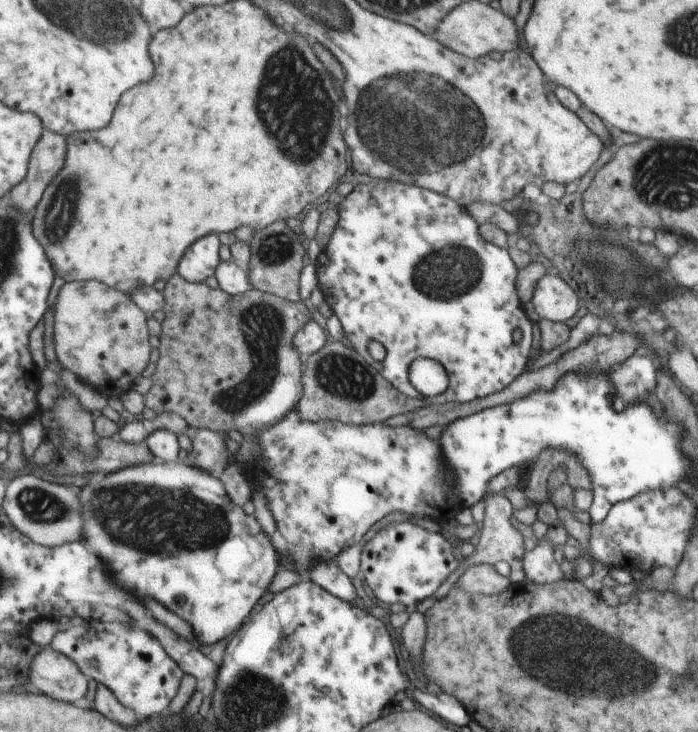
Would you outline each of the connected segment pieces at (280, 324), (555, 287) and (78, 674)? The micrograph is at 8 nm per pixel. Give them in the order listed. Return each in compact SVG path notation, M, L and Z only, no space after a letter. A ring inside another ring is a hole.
M177 274L166 280L165 289L161 293L165 300L162 310L165 317L160 323L157 349L163 355L155 372L154 385L142 396L144 406L157 416L162 412L175 413L193 428L239 432L242 438L233 455L235 462L240 466L255 462L257 432L279 422L303 396L301 376L305 370L305 356L293 350L291 338L309 321L307 308L301 302L289 302L257 288L236 295L225 294L217 288L209 290L203 281L192 283Z
M544 274L533 288L529 300L539 320L565 322L577 312L577 296L560 276Z
M51 644L41 646L43 650L39 652L39 656L35 656L33 664L29 666L29 680L38 692L43 695L50 696L61 702L69 702L73 705L84 705L85 698L89 694L89 679L81 672L79 665L71 658L67 658L65 654L57 652L51 648Z

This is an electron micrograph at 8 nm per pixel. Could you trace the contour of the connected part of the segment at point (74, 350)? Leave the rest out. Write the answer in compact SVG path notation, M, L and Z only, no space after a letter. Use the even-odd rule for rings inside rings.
M102 282L65 283L59 290L55 312L55 348L57 360L76 374L84 383L92 385L102 394L118 396L133 389L135 380L149 366L149 330L147 314L128 294Z

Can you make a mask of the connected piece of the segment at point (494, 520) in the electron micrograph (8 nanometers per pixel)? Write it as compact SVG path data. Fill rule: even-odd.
M485 491L482 500L483 504L485 504L484 516L480 524L479 534L473 540L474 550L471 556L467 556L467 558L463 556L463 558L461 558L459 570L457 570L455 574L449 574L449 576L441 582L441 586L431 594L431 598L435 598L435 600L440 599L449 591L449 588L455 584L455 580L459 577L459 572L463 574L463 571L467 567L473 566L473 564L487 563L494 565L496 562L505 562L511 569L508 576L511 584L521 584L526 580L521 566L521 560L523 560L523 553L525 552L523 548L523 538L521 533L509 523L509 518L512 513L511 504L507 501L507 498L502 492L491 494L491 492Z

